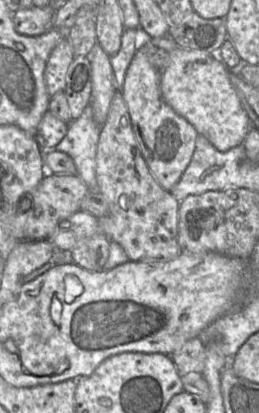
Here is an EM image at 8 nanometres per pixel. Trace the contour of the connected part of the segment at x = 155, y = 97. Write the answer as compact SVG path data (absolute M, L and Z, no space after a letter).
M138 48L126 70L120 94L127 106L140 153L156 182L171 191L186 169L198 136L195 128L168 106L160 90L160 73Z

